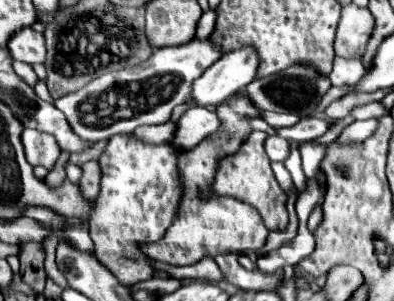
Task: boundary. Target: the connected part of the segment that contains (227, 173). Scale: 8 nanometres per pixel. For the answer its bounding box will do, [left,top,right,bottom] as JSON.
[211,131,287,231]

